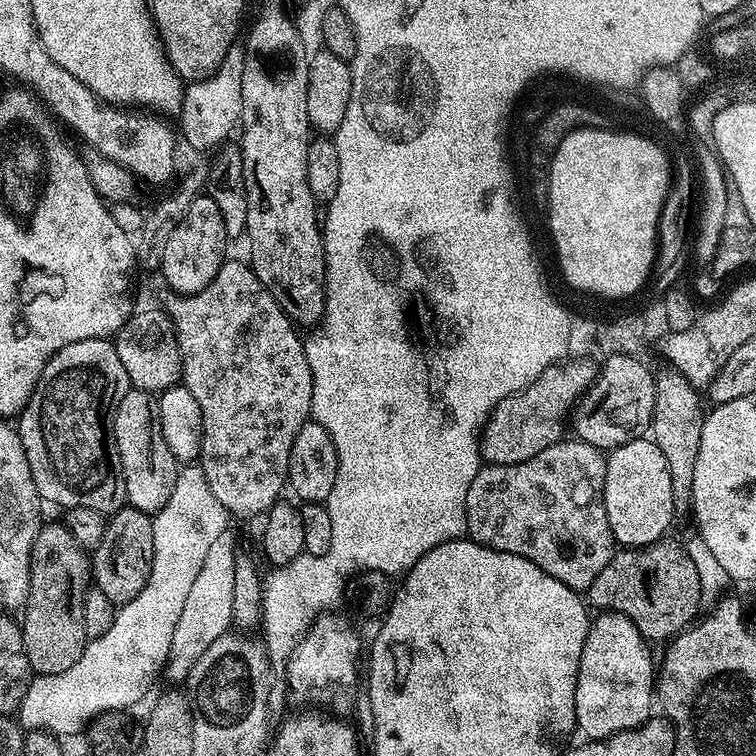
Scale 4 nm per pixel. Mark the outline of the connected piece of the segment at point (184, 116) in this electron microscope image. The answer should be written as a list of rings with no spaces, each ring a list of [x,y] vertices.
[[[233,46],[227,52],[223,65],[207,80],[191,81],[184,89],[182,106],[178,113],[181,139],[196,150],[219,147],[239,123],[242,108],[242,71],[245,69],[246,52]]]

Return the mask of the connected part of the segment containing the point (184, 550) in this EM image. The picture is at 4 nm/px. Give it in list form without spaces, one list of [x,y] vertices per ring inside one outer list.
[[[192,462],[181,467],[176,473],[174,494],[152,516],[154,526],[154,562],[150,566],[150,578],[146,578],[146,586],[138,590],[130,602],[119,605],[116,617],[106,630],[106,634],[94,636],[84,647],[82,658],[70,666],[70,670],[62,670],[62,674],[49,676],[33,675],[20,698],[18,723],[21,729],[28,732],[50,732],[57,738],[72,736],[83,729],[93,716],[103,712],[119,712],[132,710],[132,707],[152,688],[152,683],[165,671],[170,646],[174,642],[174,626],[178,626],[178,618],[182,614],[182,606],[186,606],[186,594],[190,594],[190,586],[194,578],[198,578],[198,570],[202,570],[202,562],[206,562],[206,553],[210,545],[218,538],[218,534],[229,531],[230,517],[226,506],[214,498],[214,490],[210,490],[210,482],[206,482],[206,474],[202,474],[199,463]]]

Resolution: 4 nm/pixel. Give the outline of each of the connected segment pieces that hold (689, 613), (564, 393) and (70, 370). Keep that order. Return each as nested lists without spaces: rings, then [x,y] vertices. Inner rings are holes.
[[[672,539],[657,540],[645,548],[617,551],[606,570],[587,588],[587,603],[593,609],[617,612],[630,618],[649,642],[671,641],[697,619],[696,611],[702,601],[698,569],[690,562],[690,554],[686,554],[683,543]]]
[[[573,358],[552,364],[529,388],[502,398],[480,430],[481,457],[488,464],[517,464],[558,443],[565,435],[570,411],[596,378],[597,365],[586,359]]]
[[[108,338],[79,340],[58,350],[50,362],[46,362],[28,404],[18,416],[22,450],[26,454],[26,462],[30,462],[30,474],[41,501],[60,504],[61,509],[90,506],[90,510],[105,514],[125,507],[126,482],[122,478],[122,462],[114,442],[114,414],[129,387],[126,366],[122,366],[115,343]]]

